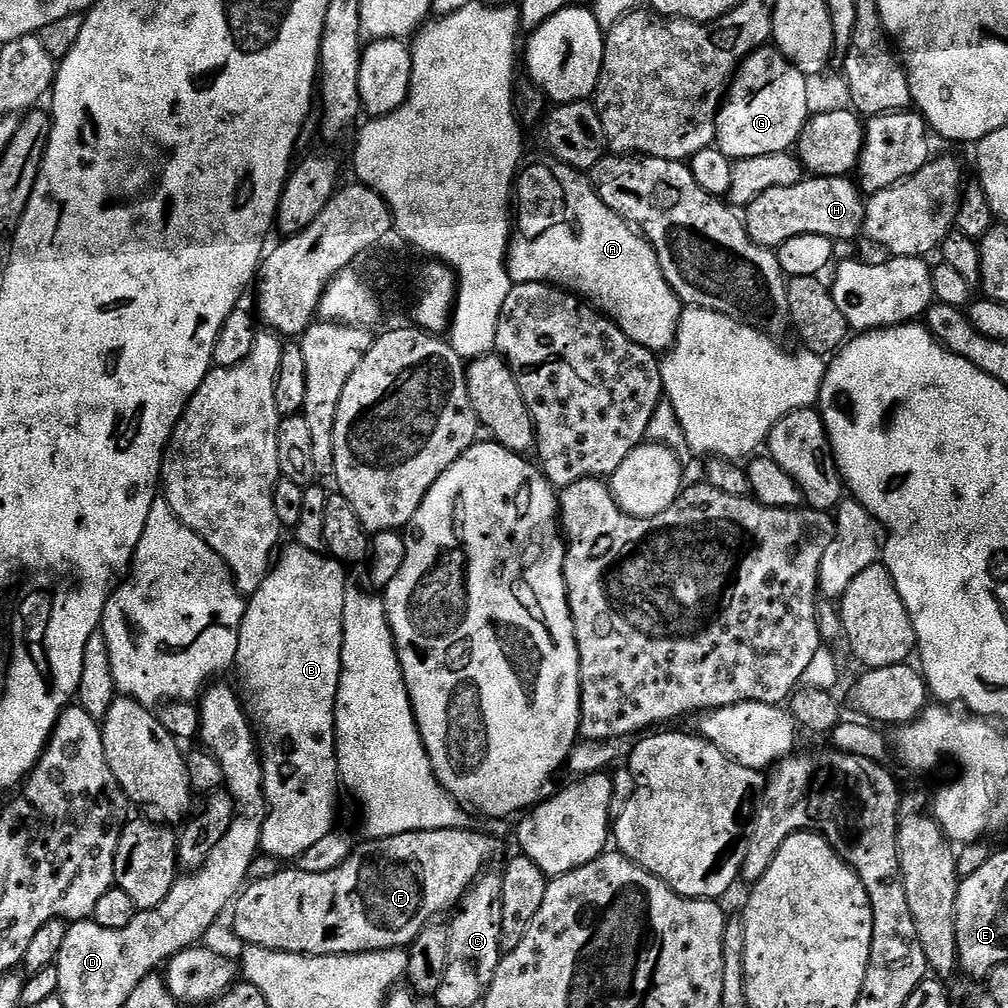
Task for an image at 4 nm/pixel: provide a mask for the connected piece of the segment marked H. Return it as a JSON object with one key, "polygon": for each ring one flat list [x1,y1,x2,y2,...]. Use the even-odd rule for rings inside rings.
{"polygon":[[813,175,794,186,774,186,774,190,766,190,766,194,754,198,754,202,743,209,742,219,753,242,779,250,790,238,798,238,798,234,818,234,834,242,859,237,864,231,865,207,865,197,855,179]]}

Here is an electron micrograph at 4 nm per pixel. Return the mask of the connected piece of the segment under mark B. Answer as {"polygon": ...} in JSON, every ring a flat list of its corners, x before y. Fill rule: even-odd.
{"polygon":[[295,542,289,543,288,549,285,547,283,551,279,553,278,559,275,561,274,567,271,572,268,573,268,577,262,582,262,586,254,593,253,596,247,597,246,607,244,609,244,617,240,623,240,633,238,634,238,654,236,655,236,662,234,665,234,673,240,679,238,683,238,695,243,703,245,712,248,713,248,719,252,722,254,729,254,735,258,741,258,747,261,753,261,764,263,766,263,780,264,780,264,797,266,801,266,810,263,824,262,838,260,839,261,851,272,857,273,859,284,862,292,862,298,860,302,853,314,846,319,839,324,838,326,834,334,830,334,818,336,816,336,802,338,800,338,790,341,791,342,781,340,779,340,767,336,761,336,695,338,694,338,686,340,685,340,671,342,670,342,642,344,641,344,631,342,630,342,612,346,606,346,590,350,586,350,580,346,573,345,565,341,564,338,560,333,560,331,556,324,552,315,552,314,550,306,550,302,545]]}

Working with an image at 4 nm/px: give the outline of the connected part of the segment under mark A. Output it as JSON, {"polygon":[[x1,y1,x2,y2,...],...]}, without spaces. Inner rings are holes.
{"polygon":[[555,158,547,159,542,161,541,164,530,165,528,169,525,167,517,175,514,185,514,196,516,199,514,204,514,239,508,245,508,273,512,283,551,284,564,289,566,292,571,292,579,296,581,300,591,304,593,308,603,312,608,319,613,320,631,340,638,342,638,346,642,346,646,350,657,354,667,353,674,341,676,341,676,335,680,326,682,301,676,297,676,291,672,289,670,282,666,282,656,251,652,249,652,245,644,239,643,235,633,225,621,218,614,210,610,210,610,206,606,206,606,202,602,202,602,198,596,193,595,188,592,187,591,179,583,171,576,171]]}

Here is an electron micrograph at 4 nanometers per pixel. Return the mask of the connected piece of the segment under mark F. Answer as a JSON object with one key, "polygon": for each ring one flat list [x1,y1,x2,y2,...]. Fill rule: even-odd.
{"polygon":[[467,827,451,828,450,830,422,830,421,832,407,832,406,834,398,834,391,836,385,840,368,840,365,848,360,848,351,853,348,859,343,860,334,870,326,870,322,874,314,874,313,872,304,872,298,866,288,866,283,870,277,870,271,876,267,876,265,880,258,880,249,883,243,889,239,898,235,901,234,928,237,930,238,936,244,940,245,945,253,944,254,946,262,946,270,950,278,950,279,952,293,952,294,954,302,954,303,956,349,956,350,954,358,954,366,952,375,954,382,950,390,950,391,948,407,949,420,936,420,933,433,923,443,912,451,913,467,895,472,885,489,867,487,865,500,852,500,844,492,836,487,836,484,832,468,832]]}

